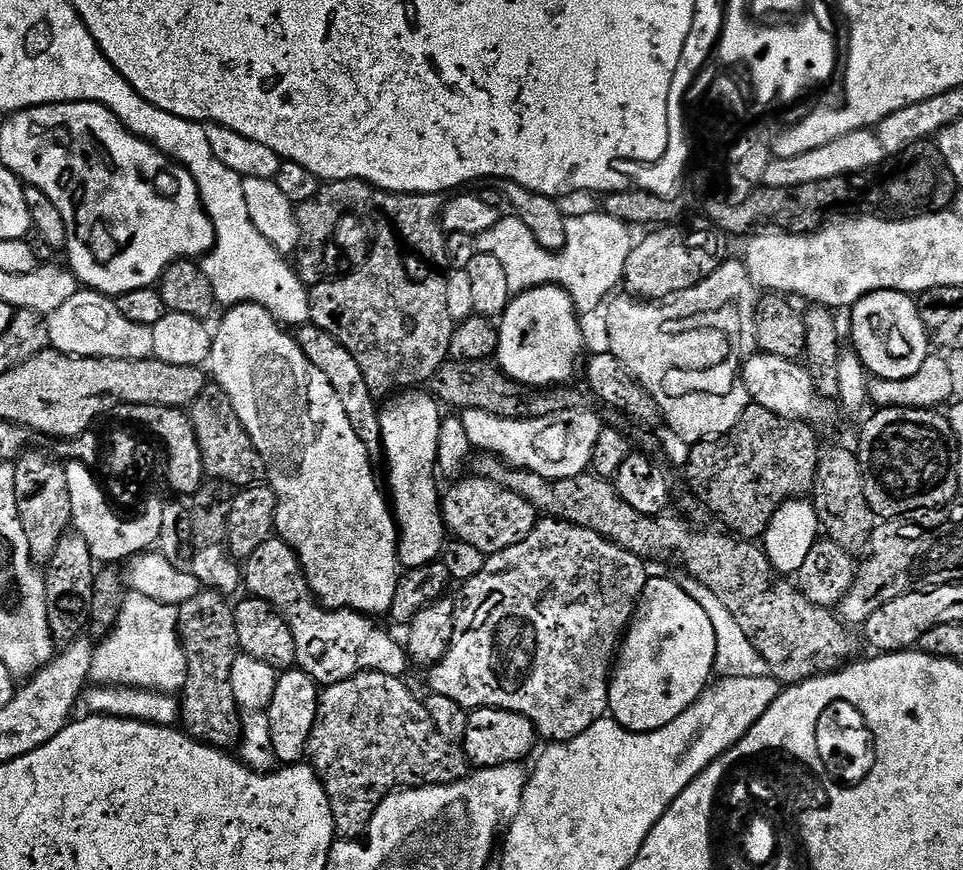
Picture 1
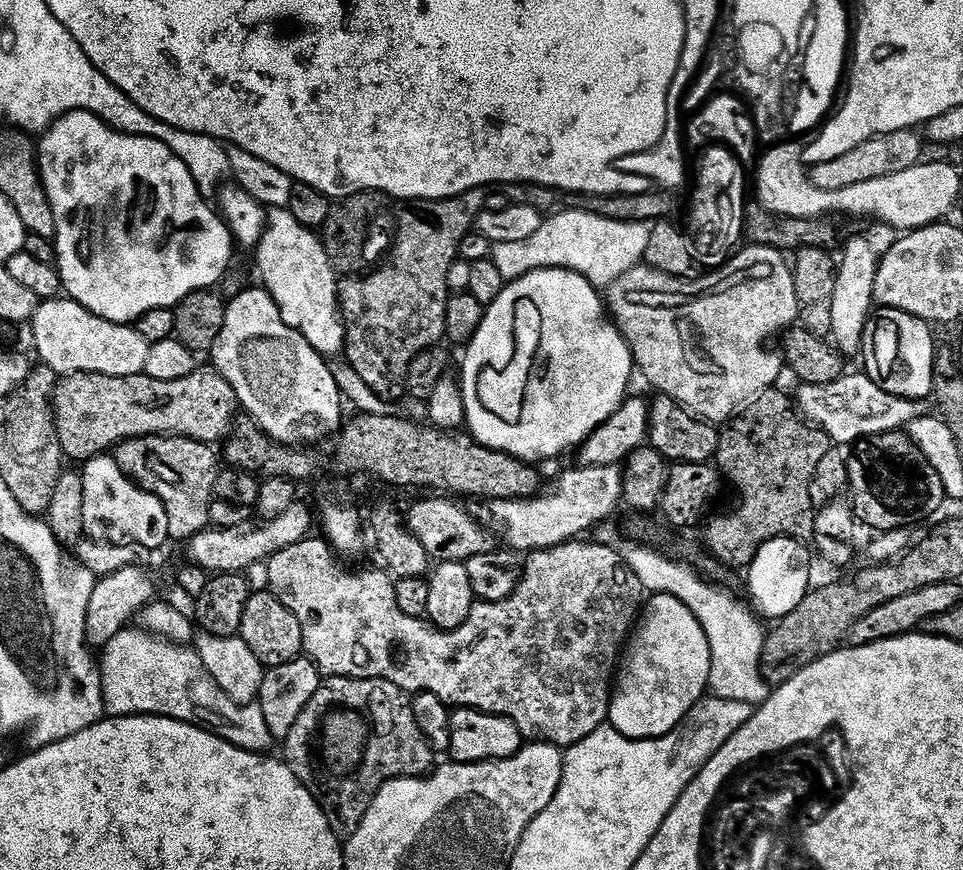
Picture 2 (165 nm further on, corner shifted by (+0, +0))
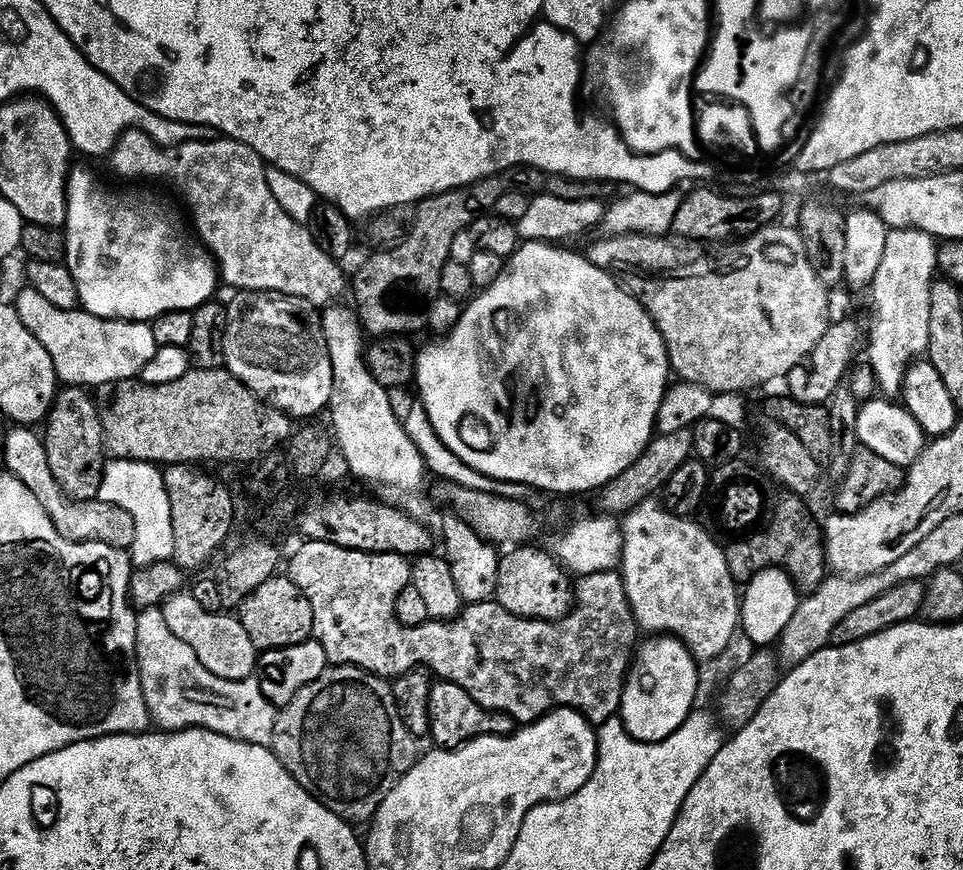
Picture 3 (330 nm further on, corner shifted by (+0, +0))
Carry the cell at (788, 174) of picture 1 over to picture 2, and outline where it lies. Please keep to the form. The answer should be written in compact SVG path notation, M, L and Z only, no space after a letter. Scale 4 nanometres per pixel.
M911 128L897 132L882 132L880 136L871 136L862 146L854 146L842 158L833 158L830 162L811 165L810 177L819 190L842 190L845 186L854 186L857 182L870 182L870 178L882 178L889 174L898 174L910 170L910 166L921 163L925 141L920 141L921 133Z

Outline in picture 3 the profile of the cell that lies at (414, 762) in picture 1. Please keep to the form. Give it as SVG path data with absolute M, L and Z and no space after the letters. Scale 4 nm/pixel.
M332 666L328 671L322 673L314 682L310 682L310 686L306 686L300 693L286 705L284 709L276 717L276 725L274 726L274 738L271 742L271 749L276 753L276 757L282 762L282 766L286 766L286 770L291 774L300 785L307 790L311 796L318 802L322 802L322 806L326 806L326 810L330 810L335 816L341 816L342 819L348 821L353 826L360 826L360 823L371 821L380 808L381 798L394 787L397 780L415 766L418 759L418 752L415 752L417 741L410 734L410 730L406 730L406 726L402 722L402 718L398 714L398 706L394 702L394 694L392 693L392 684L385 677L374 676L370 672L364 671L363 668L350 668L347 666Z

